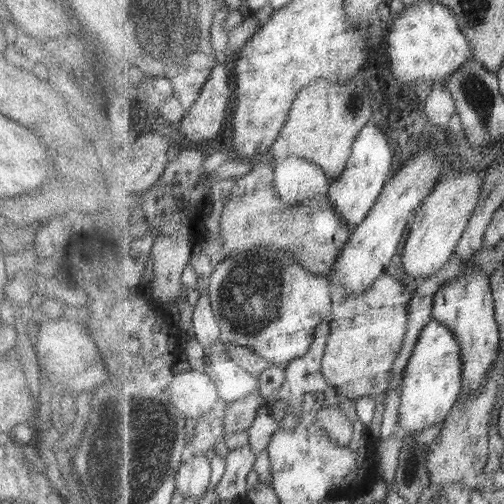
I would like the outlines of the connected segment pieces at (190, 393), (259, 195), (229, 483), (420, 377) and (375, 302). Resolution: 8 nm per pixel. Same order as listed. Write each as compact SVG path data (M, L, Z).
M185 371L173 376L167 393L171 402L188 419L195 420L209 413L219 402L219 386L207 372Z
M267 157L256 161L246 175L237 178L222 216L224 258L260 246L272 246L283 252L288 250L313 274L329 275L355 228L348 226L344 217L337 213L337 206L333 205L328 194L289 207L274 186L274 167Z
M248 443L227 455L225 476L215 489L217 500L235 500L248 494L247 476L253 470L256 455Z
M434 318L425 325L405 367L397 424L401 423L410 435L421 433L421 430L439 422L444 423L460 402L463 382L464 365L461 360L460 341L456 339L451 328Z
M386 272L360 294L348 294L348 288L340 284L333 284L331 292L334 317L330 322L331 334L322 360L322 373L351 403L367 396L379 399L391 382L390 370L407 332L408 304L413 293Z

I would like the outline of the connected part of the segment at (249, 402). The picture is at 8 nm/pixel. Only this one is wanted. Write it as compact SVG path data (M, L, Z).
M251 394L245 399L229 403L224 418L224 435L248 431L257 419L258 410L265 404L265 398Z

